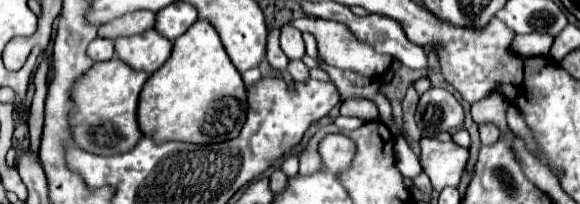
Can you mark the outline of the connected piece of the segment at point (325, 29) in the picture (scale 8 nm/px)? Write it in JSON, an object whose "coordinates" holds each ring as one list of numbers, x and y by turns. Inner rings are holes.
{"coordinates":[[303,16,293,20,293,26,297,26,301,32,309,32,315,36,317,40,317,48,319,48,319,56,335,68,349,68,355,72,361,72,363,76,381,76,393,62,393,58,389,58,387,54,377,54,371,46,365,46,363,42,357,42,357,38,353,38,353,34,347,30,347,26,333,22,333,20,325,20,325,18,311,18,311,16]]}

